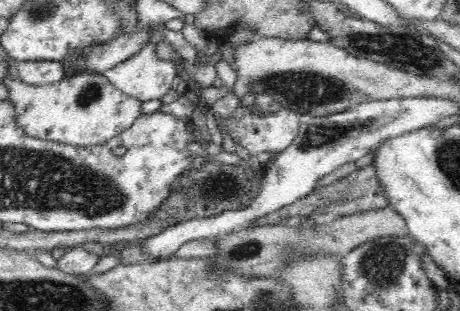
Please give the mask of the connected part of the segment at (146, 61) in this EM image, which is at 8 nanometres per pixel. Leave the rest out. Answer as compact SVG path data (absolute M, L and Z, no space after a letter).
M155 32L151 40L135 56L120 62L111 70L103 72L102 76L107 78L118 90L125 92L128 96L141 100L143 103L150 100L160 100L165 94L169 93L169 90L172 90L175 76L178 75L171 59L161 59L157 55L156 44L160 39L158 32Z

